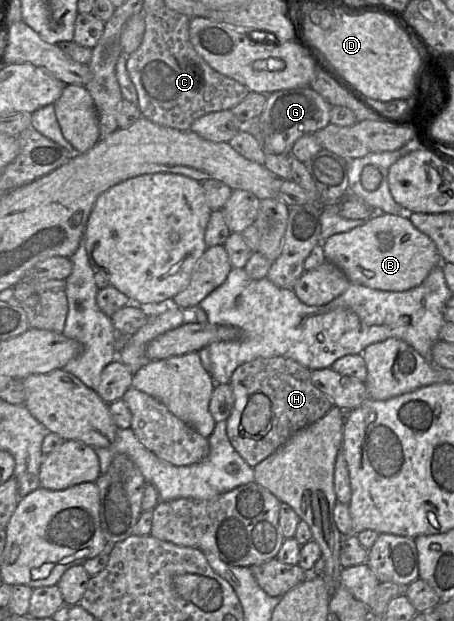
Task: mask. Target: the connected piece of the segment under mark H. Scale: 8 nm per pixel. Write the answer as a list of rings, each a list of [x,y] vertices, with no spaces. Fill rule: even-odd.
[[[257,358],[240,365],[229,384],[234,394],[234,406],[227,419],[227,436],[233,448],[252,468],[274,453],[292,434],[320,420],[334,407],[332,400],[313,385],[310,370],[289,358]],[[253,394],[264,394],[271,403],[270,429],[258,441],[241,437],[238,431],[243,410]]]

